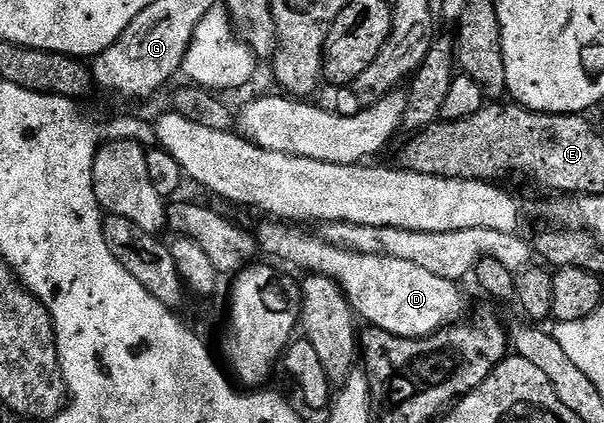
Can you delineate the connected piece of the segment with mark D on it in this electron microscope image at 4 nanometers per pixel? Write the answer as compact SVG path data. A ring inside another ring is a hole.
M269 221L255 235L260 250L264 254L266 251L269 255L278 255L283 262L298 267L301 273L332 279L353 306L356 318L361 321L366 319L369 327L377 327L389 335L398 335L404 339L425 339L462 318L462 288L458 284L443 277L435 277L435 273L427 273L427 269L411 261L348 251L325 243L316 234L304 235L293 227L296 226Z

